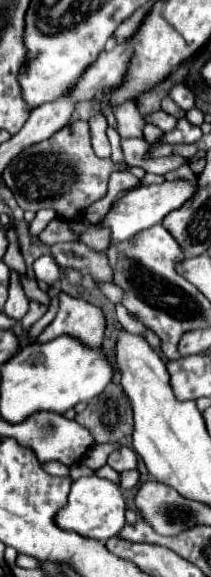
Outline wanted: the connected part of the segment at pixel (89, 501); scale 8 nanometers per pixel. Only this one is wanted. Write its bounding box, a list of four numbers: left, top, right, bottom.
[54,475,126,543]

